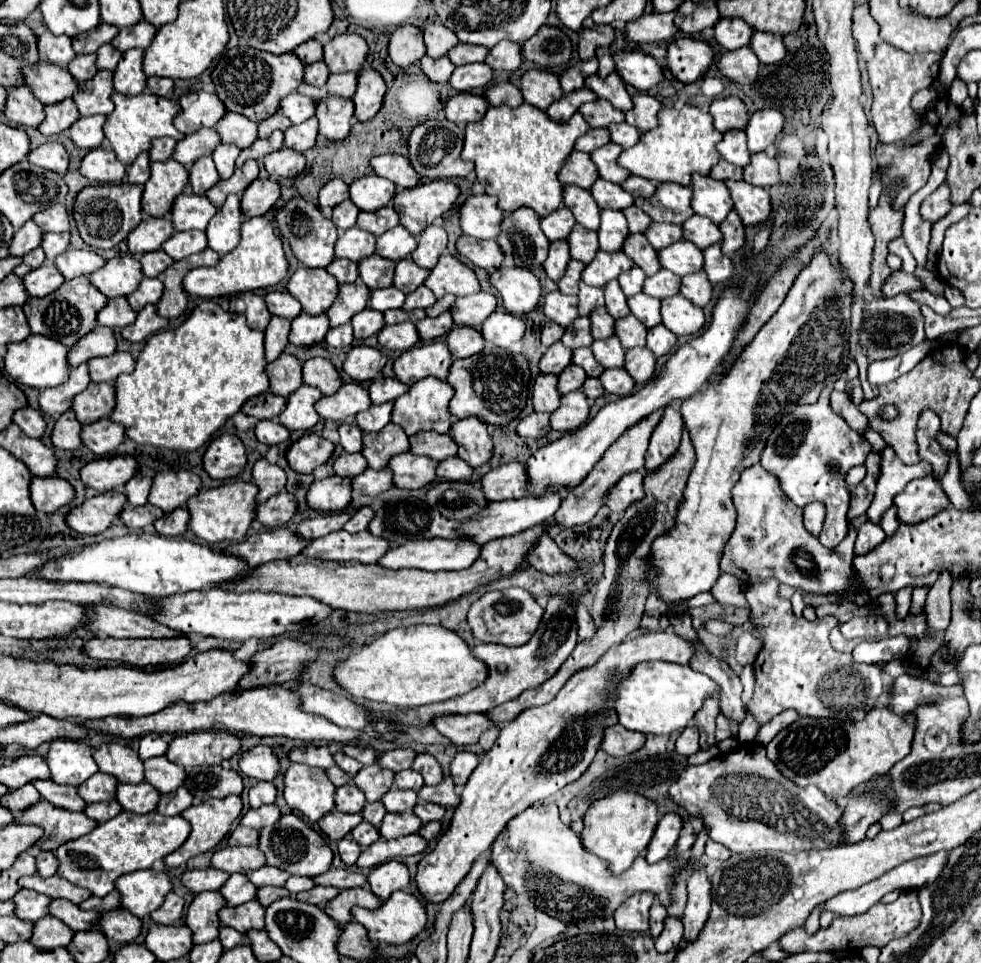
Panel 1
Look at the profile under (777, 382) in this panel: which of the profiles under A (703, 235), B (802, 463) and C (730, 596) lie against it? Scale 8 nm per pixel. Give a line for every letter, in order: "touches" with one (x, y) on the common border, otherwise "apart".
A: apart
B: touches (790, 414)
C: touches (716, 581)

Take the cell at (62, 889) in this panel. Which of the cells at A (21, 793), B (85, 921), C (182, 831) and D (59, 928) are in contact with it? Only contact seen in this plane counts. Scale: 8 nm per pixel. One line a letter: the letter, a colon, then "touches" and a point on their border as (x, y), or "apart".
A: apart
B: touches (66, 899)
C: touches (75, 883)
D: apart

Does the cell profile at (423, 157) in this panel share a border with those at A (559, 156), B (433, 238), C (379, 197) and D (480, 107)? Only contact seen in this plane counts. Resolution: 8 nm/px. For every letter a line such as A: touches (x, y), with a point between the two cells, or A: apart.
A: touches (462, 150)
B: apart
C: apart
D: touches (452, 121)

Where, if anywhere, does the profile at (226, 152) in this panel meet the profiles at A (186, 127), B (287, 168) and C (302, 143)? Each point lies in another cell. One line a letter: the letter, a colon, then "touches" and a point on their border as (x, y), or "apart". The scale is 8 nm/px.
A: apart
B: apart
C: apart

